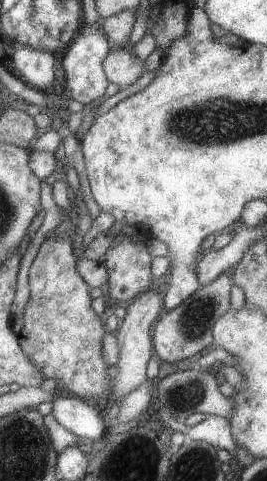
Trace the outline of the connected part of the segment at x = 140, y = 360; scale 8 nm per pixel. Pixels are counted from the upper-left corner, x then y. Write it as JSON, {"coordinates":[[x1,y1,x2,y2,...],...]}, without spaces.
{"coordinates":[[160,289,147,291,129,305,127,314,121,322,121,327,116,330,121,355,119,356,119,362,116,364,118,374,113,379,114,384,112,384,113,399,109,403,113,401,119,403,123,397,128,396,130,392,146,384,149,380,148,376,146,376,148,362,150,362,150,358,156,358,153,330,164,312,165,294,162,294]]}

